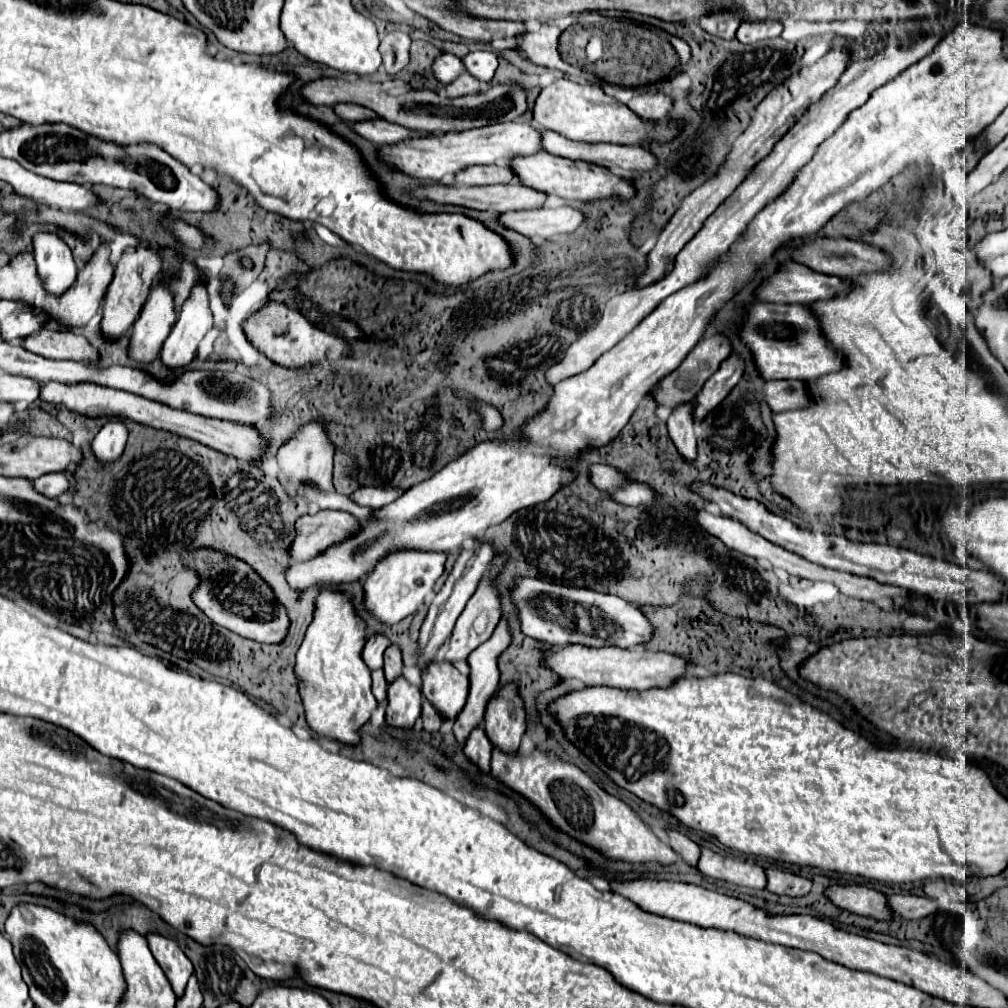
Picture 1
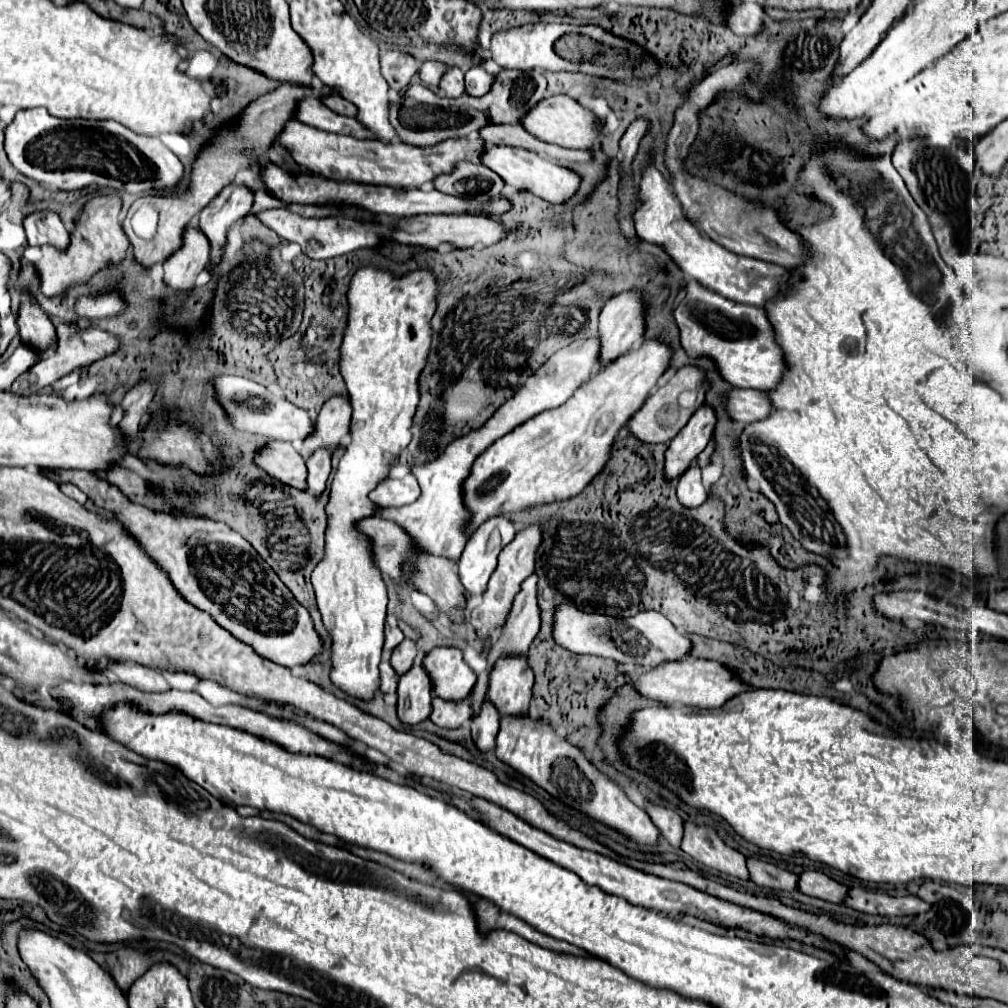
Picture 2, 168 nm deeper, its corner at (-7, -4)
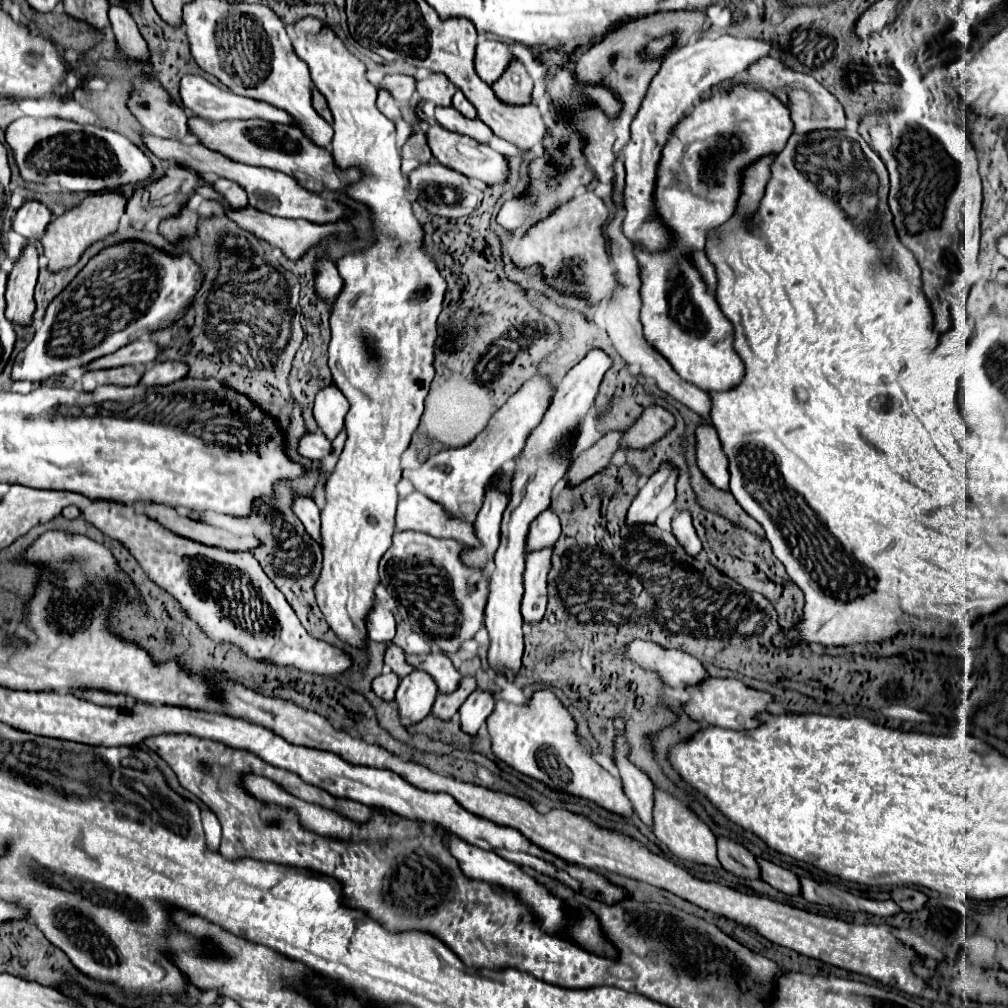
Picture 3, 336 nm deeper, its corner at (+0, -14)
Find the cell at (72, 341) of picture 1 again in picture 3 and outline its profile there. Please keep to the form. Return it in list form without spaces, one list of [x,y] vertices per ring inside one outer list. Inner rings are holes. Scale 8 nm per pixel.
[[[28,242],[20,256],[14,260],[14,268],[8,276],[6,288],[6,318],[14,324],[32,324],[34,286],[38,278],[38,250],[34,242]]]

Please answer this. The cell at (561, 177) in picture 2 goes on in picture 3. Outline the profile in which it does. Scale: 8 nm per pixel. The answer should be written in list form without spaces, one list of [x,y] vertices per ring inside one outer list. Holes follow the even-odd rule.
[[[418,104],[414,112],[416,112],[416,118],[420,122],[426,122],[428,124],[428,128],[426,128],[426,132],[428,132],[428,146],[432,148],[432,154],[434,154],[434,158],[440,164],[444,164],[450,170],[462,172],[468,178],[476,178],[476,180],[480,180],[484,184],[500,184],[500,182],[506,180],[506,176],[508,176],[508,164],[506,164],[506,158],[502,154],[494,152],[490,146],[480,144],[480,142],[476,142],[476,140],[472,140],[472,138],[468,138],[464,134],[448,132],[434,118],[428,118],[422,112],[422,104]]]

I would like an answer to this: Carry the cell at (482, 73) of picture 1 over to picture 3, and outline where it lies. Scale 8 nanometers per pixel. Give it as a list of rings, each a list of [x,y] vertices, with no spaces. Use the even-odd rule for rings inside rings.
[[[458,90],[456,94],[454,94],[454,98],[452,98],[452,106],[462,114],[462,116],[466,116],[466,118],[470,118],[470,120],[474,120],[476,118],[476,110],[474,110],[474,106],[468,102],[468,98]]]

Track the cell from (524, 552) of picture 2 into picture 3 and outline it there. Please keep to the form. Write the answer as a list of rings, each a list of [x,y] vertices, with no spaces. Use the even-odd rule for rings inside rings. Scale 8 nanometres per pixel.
[[[544,510],[532,524],[528,534],[528,552],[554,546],[560,536],[560,520],[552,510]]]

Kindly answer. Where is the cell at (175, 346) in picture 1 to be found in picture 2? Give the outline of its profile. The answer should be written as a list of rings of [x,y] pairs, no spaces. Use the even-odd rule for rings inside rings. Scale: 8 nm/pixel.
[[[229,184],[199,214],[199,228],[211,244],[209,266],[219,266],[227,244],[227,230],[251,210],[253,194],[241,184]]]

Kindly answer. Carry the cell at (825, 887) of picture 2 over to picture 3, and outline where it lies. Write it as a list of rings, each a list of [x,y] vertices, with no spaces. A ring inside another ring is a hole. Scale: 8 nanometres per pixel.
[[[756,858],[756,862],[760,862],[760,878],[764,882],[768,882],[772,888],[786,892],[786,894],[800,894],[798,878],[790,870],[776,866],[776,864],[762,860],[762,858]]]

